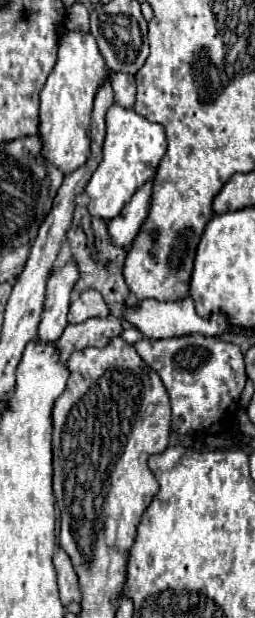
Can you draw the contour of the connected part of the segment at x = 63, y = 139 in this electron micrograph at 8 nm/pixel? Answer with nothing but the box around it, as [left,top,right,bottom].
[38,31,108,175]

